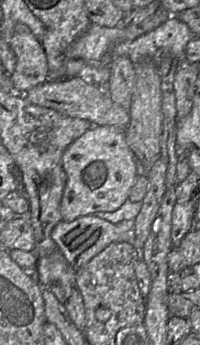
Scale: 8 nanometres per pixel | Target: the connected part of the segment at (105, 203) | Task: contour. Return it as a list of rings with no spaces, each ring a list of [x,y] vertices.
[[[93,126],[75,139],[62,155],[66,174],[60,213],[62,220],[73,221],[97,212],[111,212],[127,200],[137,177],[137,161],[122,129]]]

